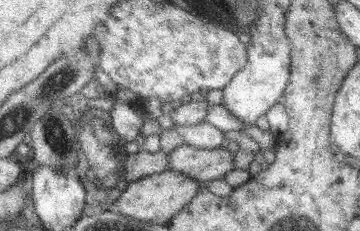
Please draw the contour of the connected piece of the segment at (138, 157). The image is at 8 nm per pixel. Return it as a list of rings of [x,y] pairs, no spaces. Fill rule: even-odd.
[[[139,149],[135,154],[128,155],[125,162],[125,176],[130,183],[147,175],[166,171],[169,169],[169,159],[170,153],[166,151],[150,153]]]

